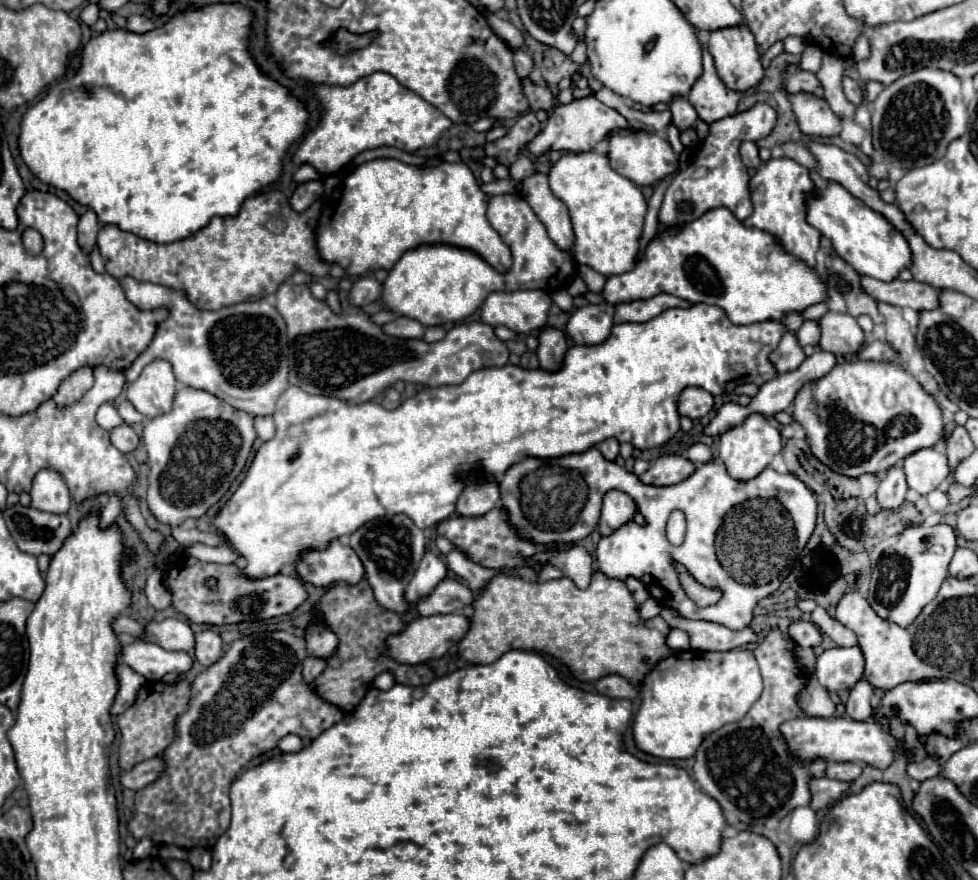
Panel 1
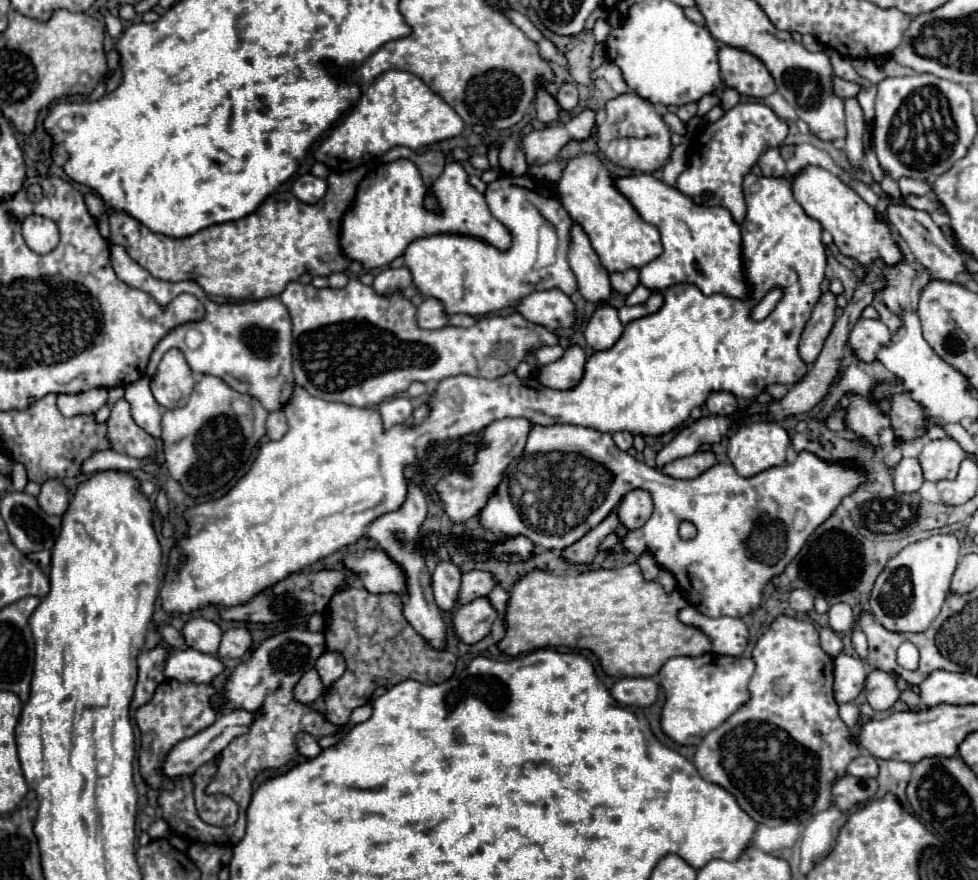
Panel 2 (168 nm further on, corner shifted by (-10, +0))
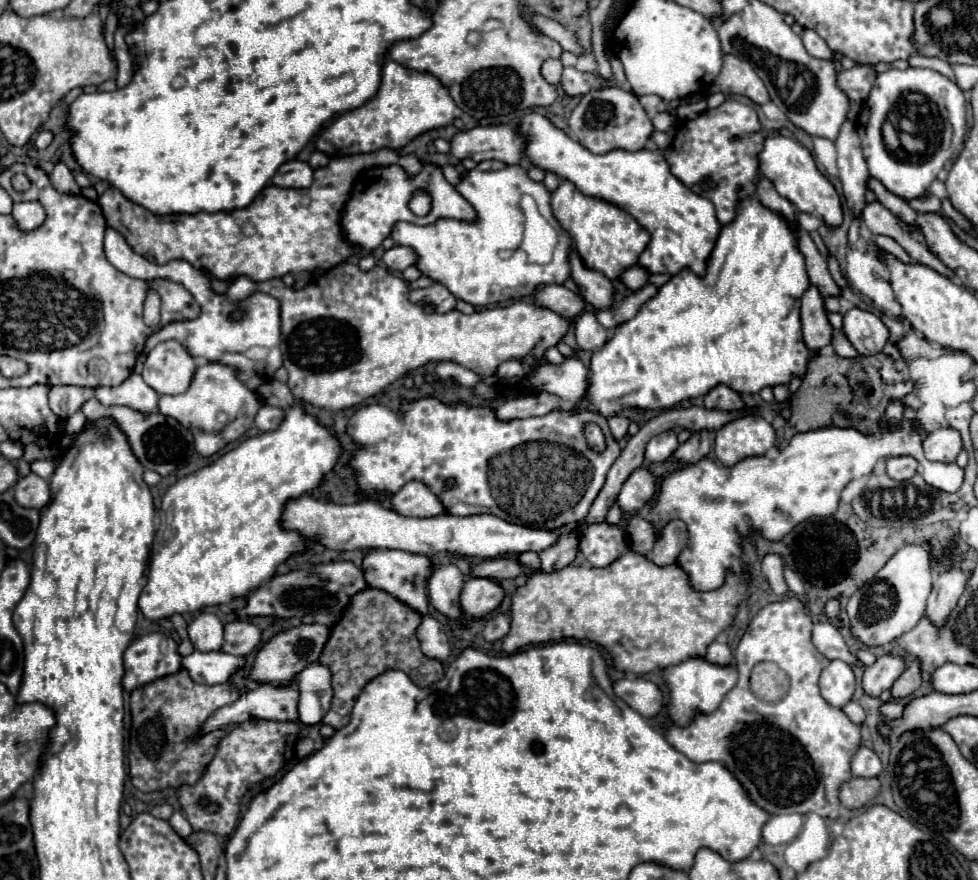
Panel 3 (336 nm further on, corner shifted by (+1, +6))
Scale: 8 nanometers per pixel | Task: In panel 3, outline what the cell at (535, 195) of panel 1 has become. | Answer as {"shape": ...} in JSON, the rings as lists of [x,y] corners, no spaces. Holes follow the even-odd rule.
{"shape":[[[570,250],[570,270],[572,270],[572,280],[578,286],[580,296],[592,304],[598,310],[610,308],[612,306],[612,280],[608,280],[602,272],[596,272],[588,268],[576,250]]]}

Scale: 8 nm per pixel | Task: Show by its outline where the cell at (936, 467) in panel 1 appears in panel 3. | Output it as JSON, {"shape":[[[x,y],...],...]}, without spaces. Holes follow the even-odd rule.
{"shape":[[[938,428],[924,436],[922,448],[924,456],[932,462],[954,462],[958,452],[962,450],[962,440],[956,430]]]}

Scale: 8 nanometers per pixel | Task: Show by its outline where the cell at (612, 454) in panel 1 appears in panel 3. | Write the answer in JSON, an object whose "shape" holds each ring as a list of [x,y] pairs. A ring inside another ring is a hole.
{"shape":[[[614,416],[614,418],[610,418],[608,420],[608,426],[610,426],[610,434],[612,434],[612,438],[614,440],[622,440],[624,436],[626,436],[626,432],[628,432],[628,420],[626,418],[622,418],[622,416]]]}

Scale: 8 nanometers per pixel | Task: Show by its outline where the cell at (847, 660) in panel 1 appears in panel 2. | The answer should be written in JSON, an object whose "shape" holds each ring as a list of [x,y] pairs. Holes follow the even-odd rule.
{"shape":[[[839,654],[833,662],[835,662],[835,684],[833,684],[835,700],[839,704],[853,702],[865,686],[863,660],[857,656]]]}

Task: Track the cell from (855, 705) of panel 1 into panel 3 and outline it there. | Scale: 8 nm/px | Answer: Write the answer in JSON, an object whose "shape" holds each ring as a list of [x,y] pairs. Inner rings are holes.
{"shape":[[[882,656],[862,674],[862,688],[868,696],[878,698],[884,690],[890,690],[892,684],[904,672],[904,660],[896,656]]]}

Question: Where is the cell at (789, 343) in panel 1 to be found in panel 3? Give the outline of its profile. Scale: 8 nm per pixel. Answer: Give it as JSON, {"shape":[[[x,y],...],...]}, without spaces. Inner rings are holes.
{"shape":[[[810,286],[802,296],[802,340],[806,348],[820,350],[832,340],[832,326],[828,322],[828,312],[824,308],[824,298],[816,286]]]}

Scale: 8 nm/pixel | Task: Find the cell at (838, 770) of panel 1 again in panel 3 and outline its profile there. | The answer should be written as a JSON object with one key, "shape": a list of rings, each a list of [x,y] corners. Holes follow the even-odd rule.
{"shape":[[[860,748],[854,758],[852,758],[852,774],[854,776],[864,776],[864,778],[872,778],[878,776],[882,770],[880,758],[876,756],[874,750],[870,748]]]}

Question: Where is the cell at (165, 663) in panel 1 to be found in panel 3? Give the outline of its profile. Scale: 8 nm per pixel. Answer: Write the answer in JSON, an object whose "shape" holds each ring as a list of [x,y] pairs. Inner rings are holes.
{"shape":[[[198,652],[182,658],[182,668],[188,670],[190,678],[198,684],[224,684],[228,678],[244,666],[244,658],[226,652]]]}

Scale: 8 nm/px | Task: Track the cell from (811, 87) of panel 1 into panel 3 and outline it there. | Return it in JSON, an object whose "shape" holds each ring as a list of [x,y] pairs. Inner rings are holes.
{"shape":[[[864,64],[864,66],[856,66],[850,70],[838,72],[836,84],[850,100],[862,104],[862,102],[866,102],[866,98],[870,94],[870,78],[874,82],[876,72],[870,64]]]}

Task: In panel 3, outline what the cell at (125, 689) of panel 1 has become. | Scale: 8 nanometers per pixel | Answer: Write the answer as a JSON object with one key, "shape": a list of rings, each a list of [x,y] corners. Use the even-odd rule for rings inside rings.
{"shape":[[[160,632],[136,638],[124,652],[124,690],[132,692],[156,678],[174,674],[180,668],[180,658],[176,642]]]}

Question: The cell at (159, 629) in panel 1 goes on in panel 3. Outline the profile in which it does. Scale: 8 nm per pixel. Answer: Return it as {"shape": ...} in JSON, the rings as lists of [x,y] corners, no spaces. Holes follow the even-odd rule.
{"shape":[[[202,612],[188,624],[188,638],[194,644],[194,648],[200,652],[220,650],[224,642],[222,622],[214,614]]]}

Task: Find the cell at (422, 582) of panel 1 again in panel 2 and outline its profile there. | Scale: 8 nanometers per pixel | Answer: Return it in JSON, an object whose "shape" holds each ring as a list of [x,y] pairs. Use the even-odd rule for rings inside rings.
{"shape":[[[439,562],[433,572],[433,594],[441,610],[455,610],[459,588],[461,588],[461,570],[451,562]]]}

